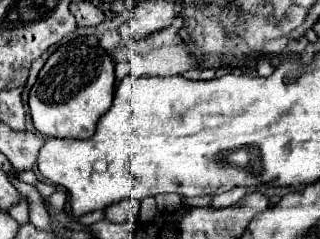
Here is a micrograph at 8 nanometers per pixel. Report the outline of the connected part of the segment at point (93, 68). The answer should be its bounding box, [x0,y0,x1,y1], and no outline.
[30,37,114,139]

